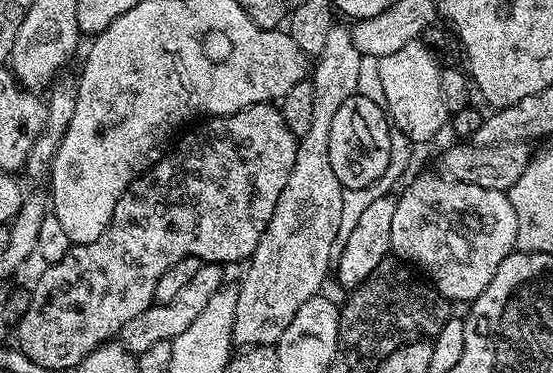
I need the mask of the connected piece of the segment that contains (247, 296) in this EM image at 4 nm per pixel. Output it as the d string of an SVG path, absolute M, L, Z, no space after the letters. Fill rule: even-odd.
M335 25L331 28L328 41L312 67L311 125L308 133L298 140L296 165L292 165L292 173L288 173L288 185L284 185L284 193L280 193L276 209L272 209L272 221L268 221L264 237L260 237L260 245L256 245L245 264L242 283L237 284L232 335L239 348L277 344L284 329L288 329L288 321L296 317L296 309L300 309L308 297L319 294L326 274L329 271L331 274L344 188L336 173L332 173L328 137L332 133L336 109L356 94L362 57L349 26Z

